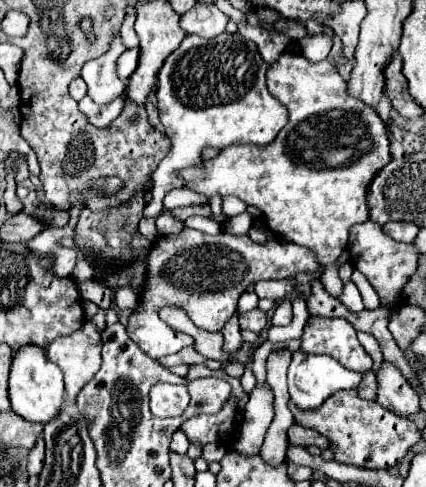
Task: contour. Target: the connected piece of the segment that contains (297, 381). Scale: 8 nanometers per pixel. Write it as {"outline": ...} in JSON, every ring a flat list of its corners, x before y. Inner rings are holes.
{"outline":[[296,351,292,355,292,363,288,367,290,401,300,411,312,411,312,409,320,407,324,403,324,399,328,399,328,395,342,391,342,389,356,389,360,385,362,377,364,377,364,373,350,371,328,355,304,355,304,353]]}

